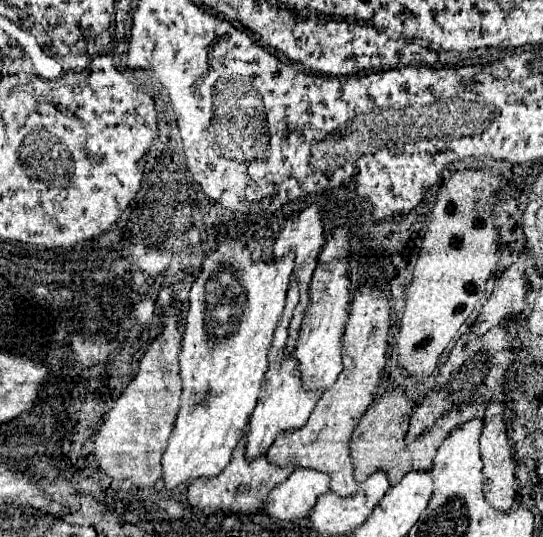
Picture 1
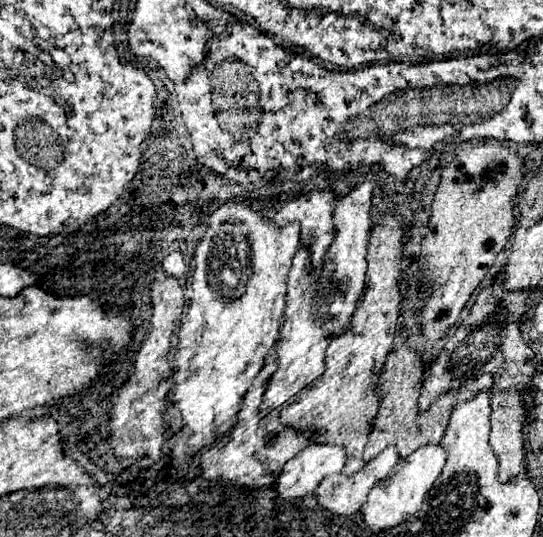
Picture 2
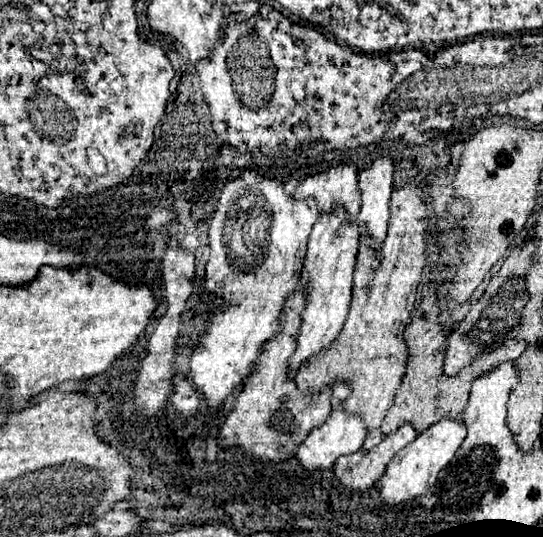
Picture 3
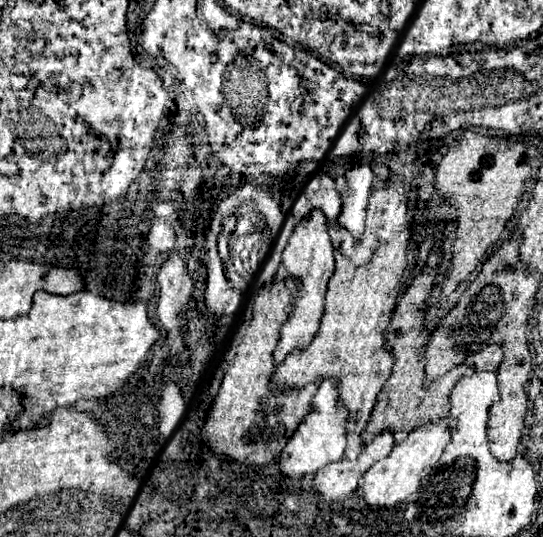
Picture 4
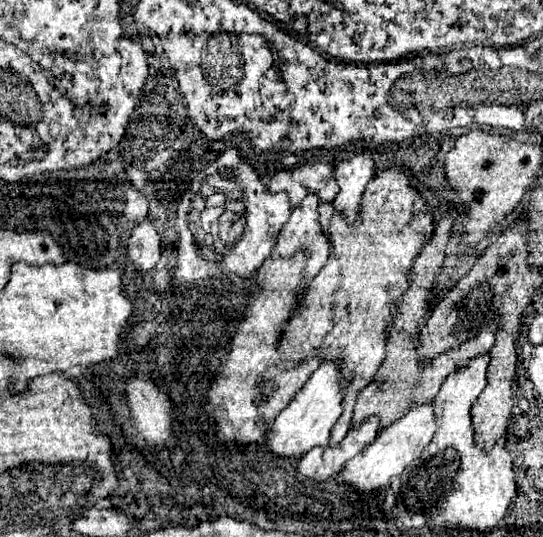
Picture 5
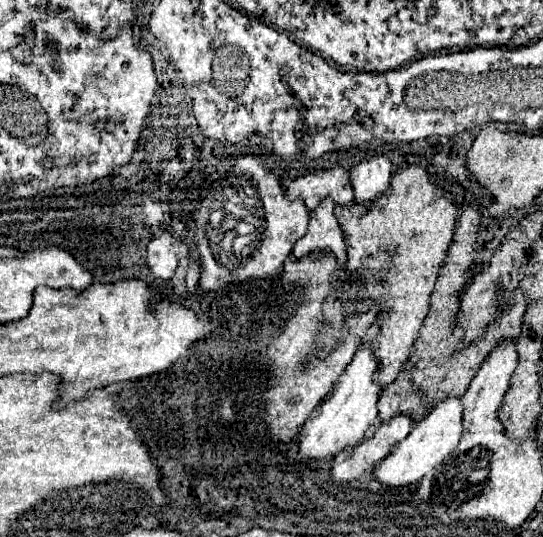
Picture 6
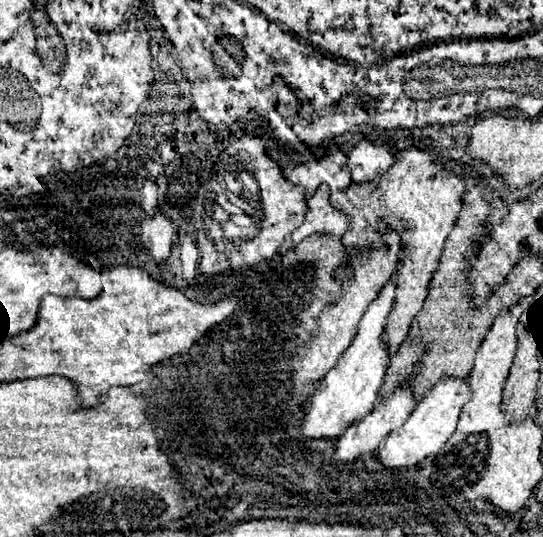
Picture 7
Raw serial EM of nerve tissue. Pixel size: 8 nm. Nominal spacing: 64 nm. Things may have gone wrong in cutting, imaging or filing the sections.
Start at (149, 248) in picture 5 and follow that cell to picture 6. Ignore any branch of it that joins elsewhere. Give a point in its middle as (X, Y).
(162, 257)

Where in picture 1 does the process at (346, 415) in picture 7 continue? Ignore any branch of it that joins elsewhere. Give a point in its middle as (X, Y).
(294, 499)

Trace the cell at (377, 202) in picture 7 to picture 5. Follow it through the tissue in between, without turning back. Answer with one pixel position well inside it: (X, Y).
(349, 308)

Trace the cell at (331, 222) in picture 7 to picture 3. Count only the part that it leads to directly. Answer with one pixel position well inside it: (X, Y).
(333, 248)

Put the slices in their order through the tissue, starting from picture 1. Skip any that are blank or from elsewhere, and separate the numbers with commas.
1, 2, 3, 4, 5, 6, 7

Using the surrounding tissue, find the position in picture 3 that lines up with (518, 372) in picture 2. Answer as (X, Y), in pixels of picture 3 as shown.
(533, 357)

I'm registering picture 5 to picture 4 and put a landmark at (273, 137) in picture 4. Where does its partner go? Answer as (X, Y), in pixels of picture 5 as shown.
(250, 117)

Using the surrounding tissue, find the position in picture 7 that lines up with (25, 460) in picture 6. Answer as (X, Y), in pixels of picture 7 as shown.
(28, 467)

